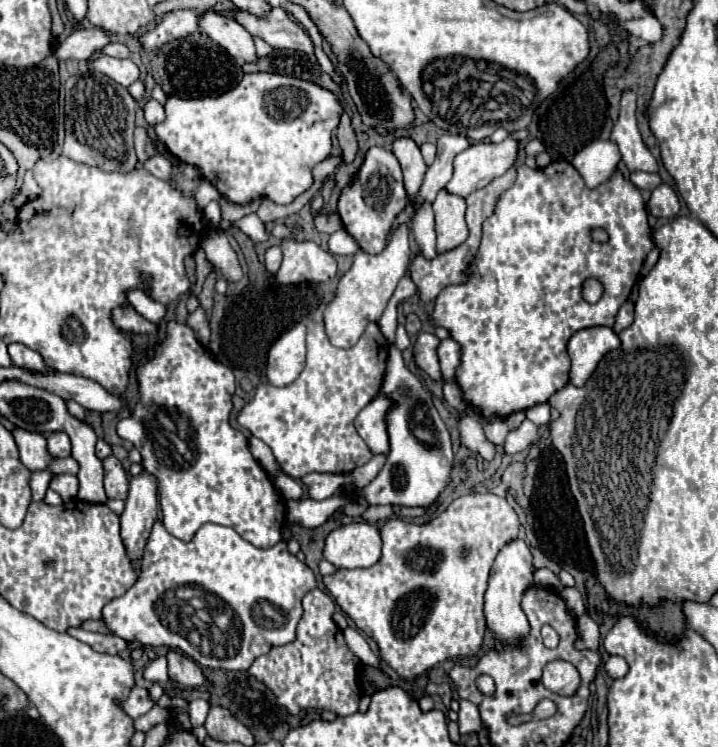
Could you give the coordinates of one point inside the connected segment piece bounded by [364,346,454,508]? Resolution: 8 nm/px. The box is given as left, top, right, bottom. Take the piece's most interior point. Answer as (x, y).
(419, 468)

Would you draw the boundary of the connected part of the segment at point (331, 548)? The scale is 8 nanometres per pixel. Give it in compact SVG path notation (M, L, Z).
M358 522L328 534L324 558L336 568L370 568L382 556L380 530L374 524Z

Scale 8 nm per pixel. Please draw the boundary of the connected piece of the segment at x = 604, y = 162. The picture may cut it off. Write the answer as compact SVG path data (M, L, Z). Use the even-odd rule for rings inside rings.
M594 140L572 158L572 166L582 174L590 188L606 182L620 162L620 152L612 140Z

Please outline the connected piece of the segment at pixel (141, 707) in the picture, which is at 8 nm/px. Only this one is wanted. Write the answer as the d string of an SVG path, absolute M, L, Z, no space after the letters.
M134 686L132 692L130 692L130 696L128 696L128 700L122 702L122 708L126 710L128 716L138 718L138 716L146 714L154 704L156 704L156 702L150 698L148 688L138 688L138 686Z

